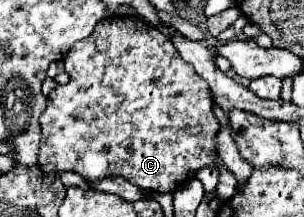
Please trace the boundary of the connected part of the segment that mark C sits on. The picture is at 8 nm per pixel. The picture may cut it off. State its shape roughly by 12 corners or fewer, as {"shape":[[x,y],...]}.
{"shape":[[110,16],[64,58],[44,172],[174,192],[216,164],[208,84]]}

